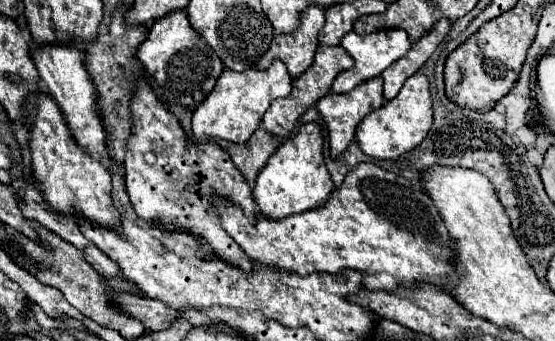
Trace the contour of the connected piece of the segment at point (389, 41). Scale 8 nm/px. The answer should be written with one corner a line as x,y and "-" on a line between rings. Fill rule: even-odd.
389,28
389,30
377,30
373,34
355,34
355,32
349,32
345,34
345,38
341,40
341,46
347,50
347,54
355,60
355,66
351,70
345,70
341,72
333,86
331,86
331,92
333,94
345,94
345,92
351,92
355,86
379,76
385,68
389,68
393,62
397,62
399,58
403,58
407,54
407,50
411,48
411,42
407,38
407,34
399,28

